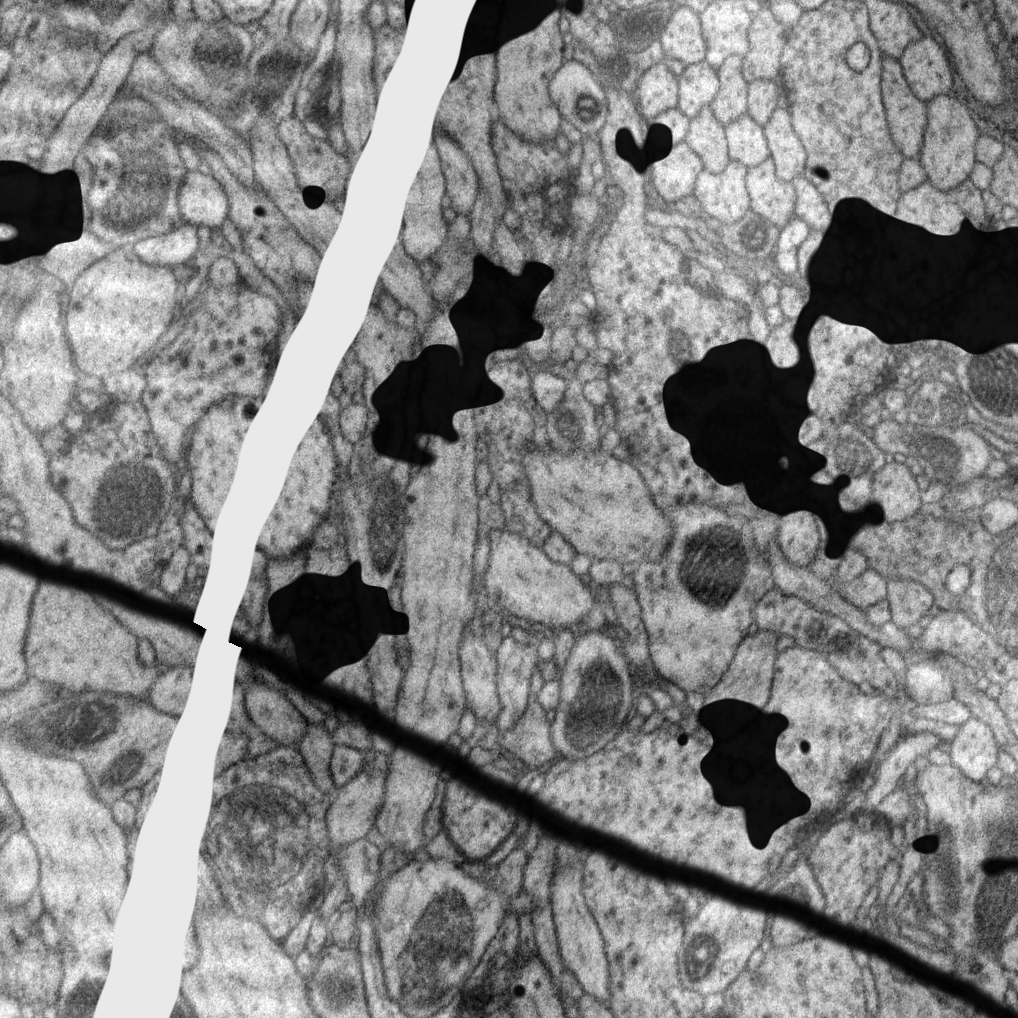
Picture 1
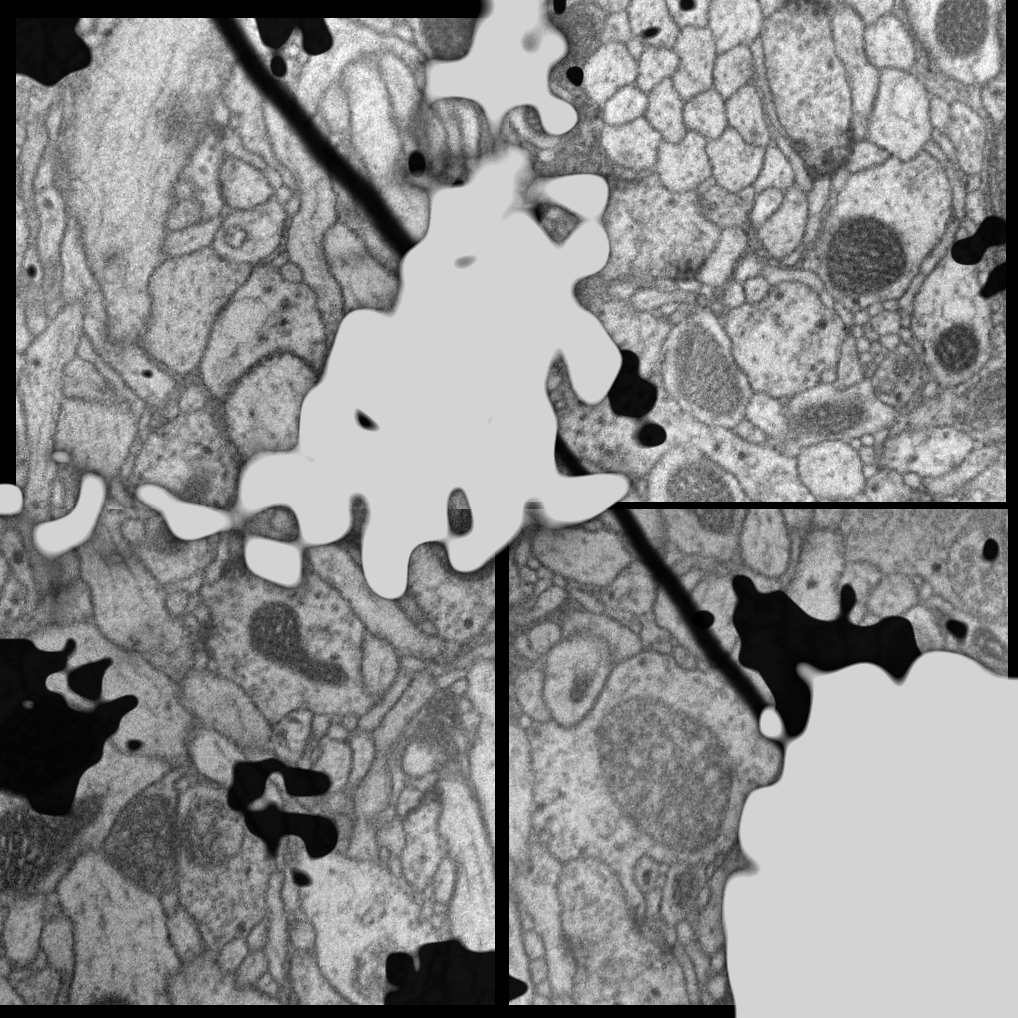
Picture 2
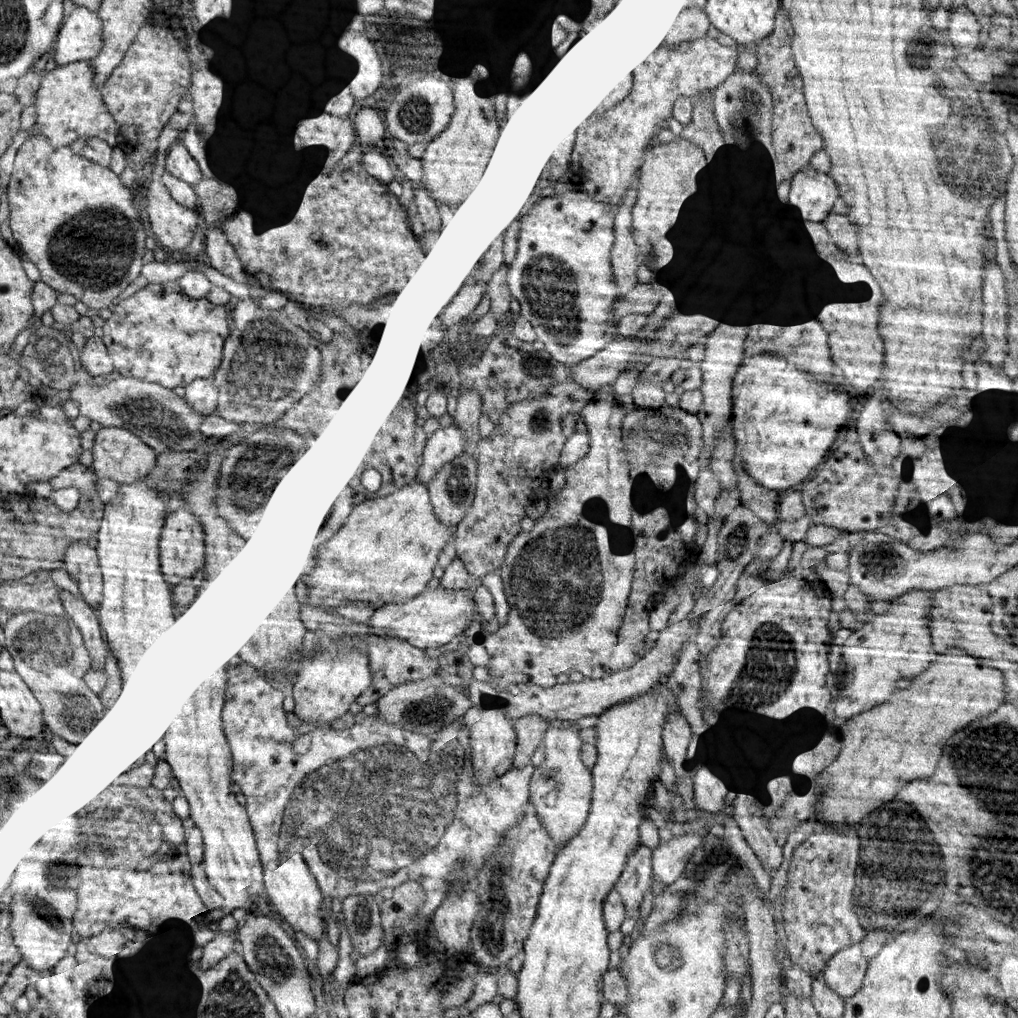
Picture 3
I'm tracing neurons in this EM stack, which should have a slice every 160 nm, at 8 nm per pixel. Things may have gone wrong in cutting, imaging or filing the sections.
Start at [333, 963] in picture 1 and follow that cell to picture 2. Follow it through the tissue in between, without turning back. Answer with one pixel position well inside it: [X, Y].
[317, 998]

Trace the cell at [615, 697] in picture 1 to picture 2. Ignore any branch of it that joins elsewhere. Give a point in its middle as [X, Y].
[576, 669]

